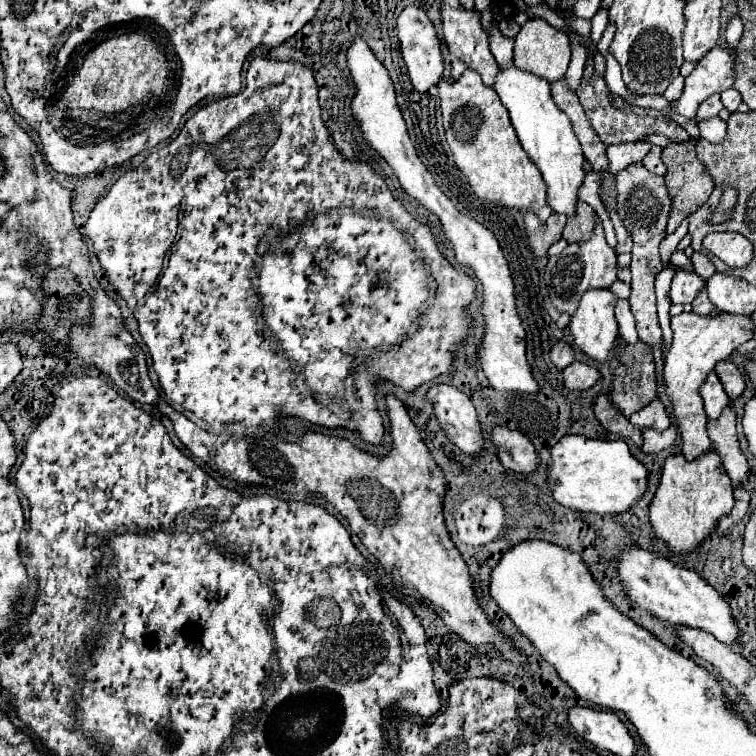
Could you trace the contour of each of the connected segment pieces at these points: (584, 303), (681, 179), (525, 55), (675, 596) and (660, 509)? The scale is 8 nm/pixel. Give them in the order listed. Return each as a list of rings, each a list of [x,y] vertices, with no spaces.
[[[587,290],[579,302],[577,312],[571,318],[569,330],[573,336],[573,346],[593,362],[607,362],[613,342],[617,338],[617,320],[613,314],[615,302],[617,296],[611,290]]]
[[[683,142],[683,144],[667,144],[661,150],[661,160],[667,168],[665,174],[665,184],[669,190],[669,198],[671,198],[671,212],[669,212],[669,222],[665,228],[665,234],[673,234],[677,230],[677,226],[689,216],[693,214],[701,204],[705,204],[705,200],[711,196],[713,192],[713,180],[709,178],[707,170],[703,168],[703,164],[697,160],[695,156],[695,142]]]
[[[541,18],[525,22],[521,26],[521,32],[515,36],[515,66],[523,72],[531,72],[531,74],[541,76],[549,84],[553,84],[565,76],[569,60],[571,60],[569,38],[561,30],[549,26]]]
[[[625,546],[621,554],[615,558],[615,562],[617,562],[617,576],[623,586],[623,592],[633,606],[643,608],[669,624],[705,630],[713,634],[719,642],[725,644],[737,642],[739,630],[731,618],[729,604],[697,572],[681,568],[671,560],[641,550],[637,546]]]
[[[711,450],[691,462],[681,454],[665,460],[659,488],[649,504],[649,522],[653,534],[675,554],[695,552],[703,540],[717,528],[719,520],[733,508],[733,486],[721,466],[719,456]]]

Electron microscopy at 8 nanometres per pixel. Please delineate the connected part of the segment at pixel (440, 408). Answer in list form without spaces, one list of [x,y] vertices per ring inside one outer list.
[[[433,384],[427,392],[433,414],[447,438],[465,454],[475,456],[483,448],[477,412],[469,396],[449,384]]]

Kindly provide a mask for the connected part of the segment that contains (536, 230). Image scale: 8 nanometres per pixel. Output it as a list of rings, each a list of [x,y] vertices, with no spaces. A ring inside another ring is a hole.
[[[531,212],[525,214],[525,232],[529,238],[529,246],[537,258],[547,256],[549,246],[555,244],[557,240],[561,240],[565,222],[567,222],[567,218],[561,214],[555,214],[555,212],[549,216],[549,220],[545,224],[541,224],[535,214],[531,214]]]

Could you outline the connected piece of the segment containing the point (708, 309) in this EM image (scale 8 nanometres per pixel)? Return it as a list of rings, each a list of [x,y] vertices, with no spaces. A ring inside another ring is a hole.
[[[705,288],[697,294],[697,298],[693,300],[693,312],[697,312],[697,314],[703,314],[703,316],[715,316],[717,314],[717,308],[711,304],[711,300],[707,298],[707,292],[705,292]]]

